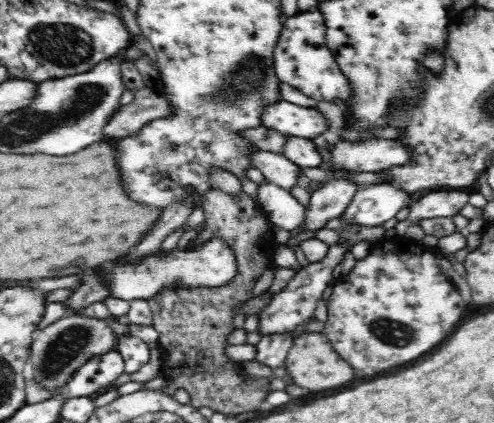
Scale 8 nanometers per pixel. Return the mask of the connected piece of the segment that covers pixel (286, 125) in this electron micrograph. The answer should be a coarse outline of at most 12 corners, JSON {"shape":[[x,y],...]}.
{"shape":[[284,99],[263,106],[268,129],[309,140],[329,129],[314,108]]}

